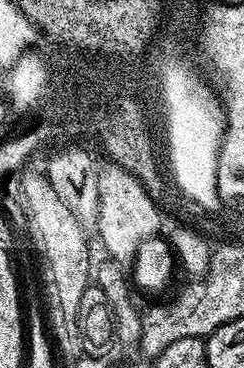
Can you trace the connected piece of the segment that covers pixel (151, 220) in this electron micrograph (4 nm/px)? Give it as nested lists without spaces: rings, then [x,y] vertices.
[[[106,163],[100,168],[100,207],[98,208],[98,219],[96,228],[98,228],[98,235],[102,239],[102,245],[106,248],[105,256],[111,261],[120,263],[121,265],[130,267],[134,264],[136,253],[140,245],[145,240],[152,239],[159,236],[162,225],[162,214],[156,202],[154,202],[149,195],[149,191],[133,177],[132,174],[125,170],[124,167]]]

